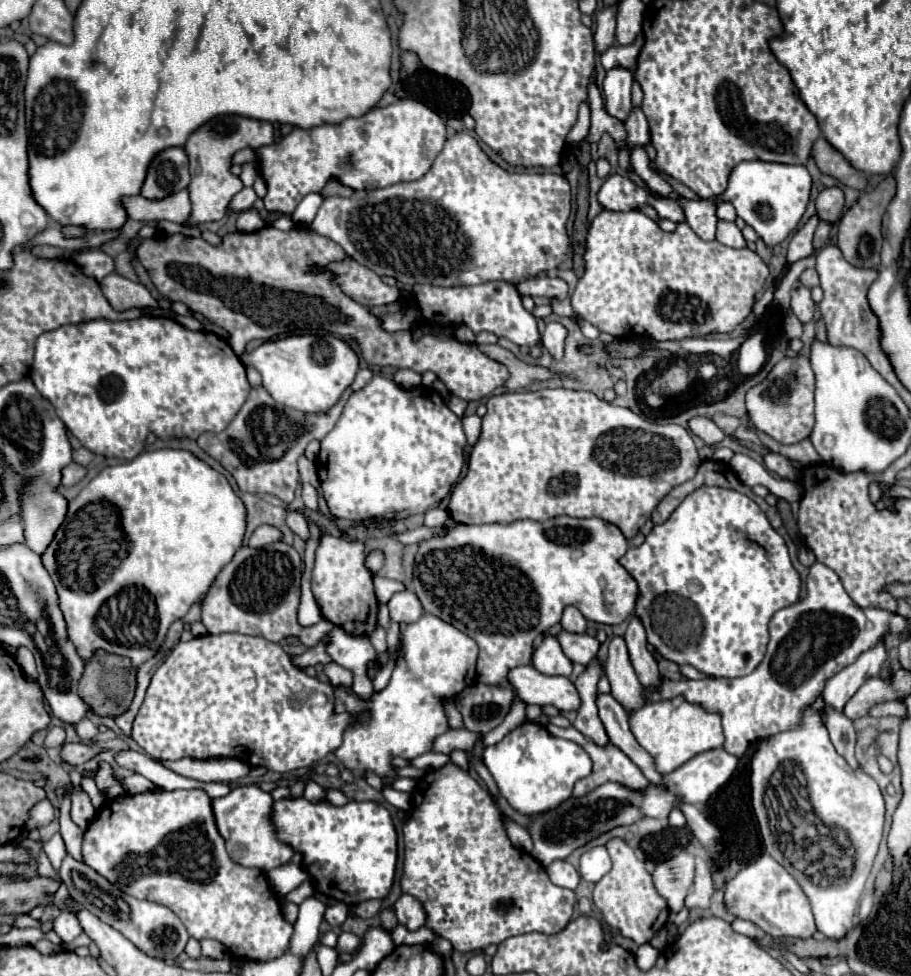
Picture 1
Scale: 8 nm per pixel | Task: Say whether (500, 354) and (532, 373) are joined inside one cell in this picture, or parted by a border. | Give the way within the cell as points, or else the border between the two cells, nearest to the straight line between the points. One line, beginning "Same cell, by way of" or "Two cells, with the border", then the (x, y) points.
Same cell, by way of (515, 365)

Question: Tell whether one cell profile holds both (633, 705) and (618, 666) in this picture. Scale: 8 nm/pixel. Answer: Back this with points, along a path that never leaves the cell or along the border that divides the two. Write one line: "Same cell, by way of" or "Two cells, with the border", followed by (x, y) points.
Same cell, by way of (626, 693)

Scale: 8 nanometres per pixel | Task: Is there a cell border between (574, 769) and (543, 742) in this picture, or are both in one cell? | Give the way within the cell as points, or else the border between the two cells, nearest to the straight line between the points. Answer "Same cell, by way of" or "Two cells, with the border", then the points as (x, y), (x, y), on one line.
Same cell, by way of (565, 761)

